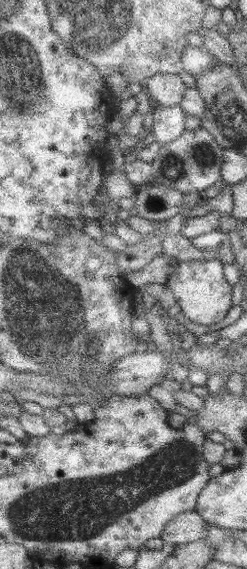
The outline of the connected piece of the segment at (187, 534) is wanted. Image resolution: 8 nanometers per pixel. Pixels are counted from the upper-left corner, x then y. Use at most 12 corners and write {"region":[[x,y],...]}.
{"region":[[197,511],[168,522],[161,538],[172,545],[202,540],[210,524]]}

